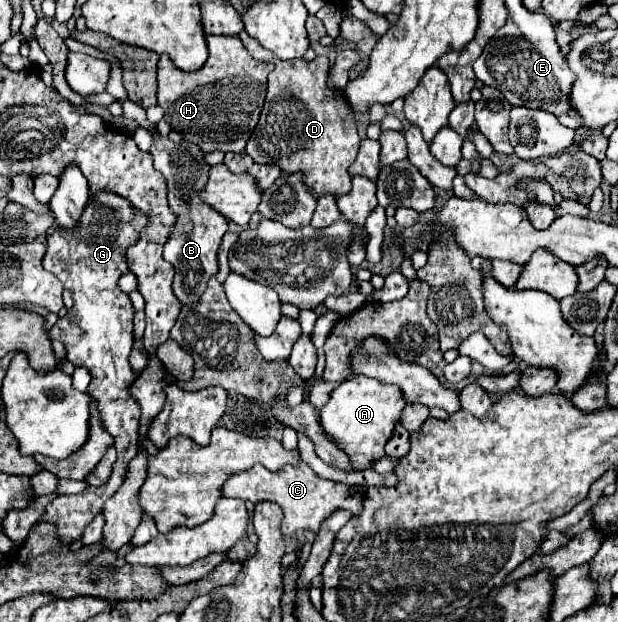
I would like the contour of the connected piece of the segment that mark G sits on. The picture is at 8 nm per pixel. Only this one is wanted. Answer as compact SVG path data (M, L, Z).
M104 189L96 191L96 195L90 197L74 229L56 227L56 231L46 239L46 255L42 259L44 269L54 273L64 283L64 287L74 293L74 307L50 329L50 339L64 343L70 363L90 369L92 383L88 387L88 393L98 401L100 419L106 431L114 437L114 447L118 451L112 475L104 485L88 487L78 495L60 495L46 507L42 521L54 521L60 537L66 543L82 537L84 527L102 511L104 501L112 497L120 487L128 461L138 451L140 407L128 393L130 383L136 379L136 373L132 371L132 365L128 361L134 345L134 307L130 297L118 287L118 281L128 273L128 247L140 239L146 227L148 215L136 211L136 207L132 207L132 203L118 193Z

